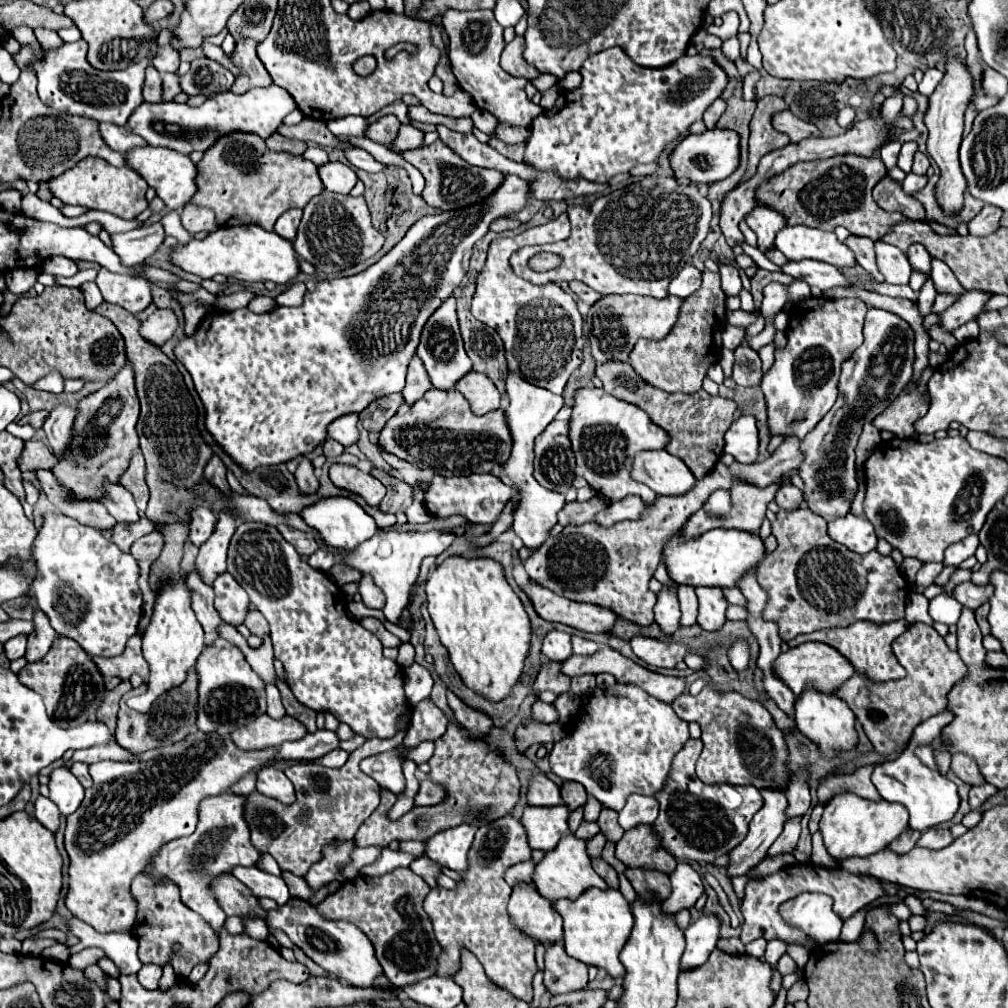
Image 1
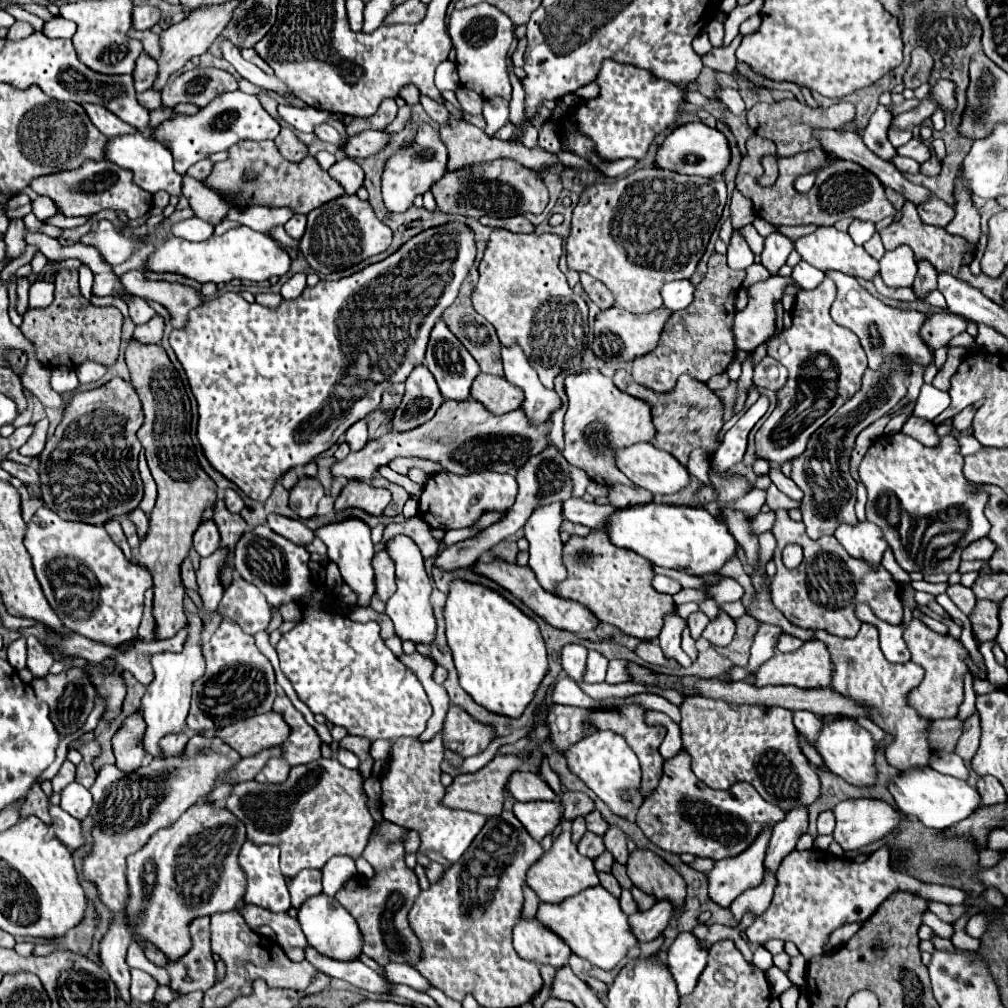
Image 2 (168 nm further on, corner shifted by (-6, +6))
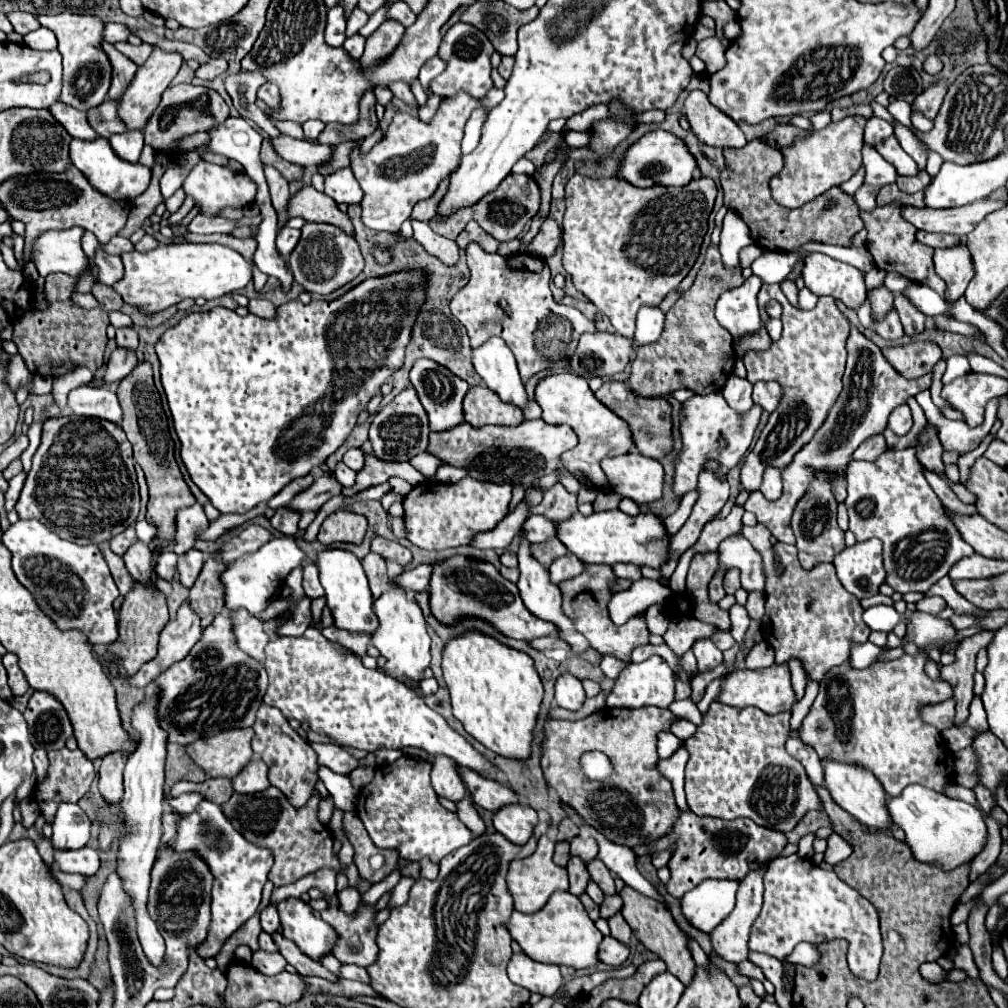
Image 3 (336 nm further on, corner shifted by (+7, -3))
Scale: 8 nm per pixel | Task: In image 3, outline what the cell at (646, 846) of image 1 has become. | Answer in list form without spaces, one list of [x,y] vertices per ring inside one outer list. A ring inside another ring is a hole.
[[[624,887],[620,891],[620,897],[624,901],[624,907],[622,907],[622,915],[626,917],[628,925],[634,929],[634,935],[646,945],[646,949],[650,949],[652,953],[660,955],[660,959],[666,961],[668,965],[668,971],[670,973],[676,973],[680,981],[684,981],[684,985],[690,983],[690,977],[694,975],[694,959],[690,955],[690,949],[686,945],[686,935],[684,931],[680,931],[680,927],[676,925],[672,913],[666,909],[666,905],[650,899],[650,897],[644,897],[642,893],[638,893],[636,889],[632,887]]]

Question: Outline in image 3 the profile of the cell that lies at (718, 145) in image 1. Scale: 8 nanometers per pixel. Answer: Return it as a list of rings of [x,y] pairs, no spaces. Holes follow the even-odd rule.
[[[662,129],[646,133],[640,141],[636,141],[626,151],[622,159],[622,167],[620,167],[622,179],[630,181],[636,187],[652,187],[654,183],[666,185],[666,187],[688,185],[694,179],[694,171],[698,171],[698,163],[696,163],[696,157],[688,151],[686,143],[674,133],[668,133]]]

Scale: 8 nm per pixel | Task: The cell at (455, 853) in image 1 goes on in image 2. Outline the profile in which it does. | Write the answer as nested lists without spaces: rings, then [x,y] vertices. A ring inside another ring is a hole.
[[[437,734],[431,742],[419,742],[417,738],[399,738],[391,748],[391,760],[381,780],[381,812],[391,824],[405,830],[417,830],[421,834],[421,852],[441,852],[449,862],[457,862],[479,834],[487,818],[483,814],[451,810],[441,804],[445,786],[441,784],[443,742]]]

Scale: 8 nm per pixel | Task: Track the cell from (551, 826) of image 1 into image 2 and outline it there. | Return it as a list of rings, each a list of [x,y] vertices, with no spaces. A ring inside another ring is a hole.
[[[515,802],[513,814],[519,818],[519,822],[525,826],[525,830],[541,842],[541,838],[561,822],[561,802]]]

